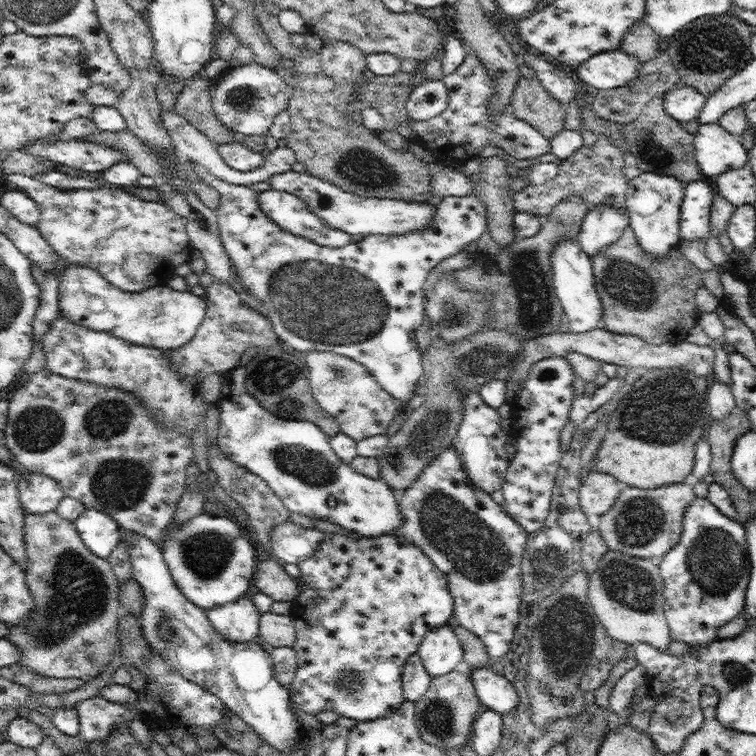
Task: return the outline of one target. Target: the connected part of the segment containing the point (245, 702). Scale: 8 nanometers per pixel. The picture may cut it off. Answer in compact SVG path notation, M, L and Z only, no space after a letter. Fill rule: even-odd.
M124 530L122 538L125 538L131 546L133 568L131 578L138 582L144 594L145 603L142 613L136 617L142 636L146 638L151 651L163 657L166 664L170 664L170 668L174 668L186 680L191 680L193 686L214 693L226 707L258 731L258 735L270 745L280 751L294 751L296 739L301 739L301 731L304 729L293 711L294 705L292 706L289 690L278 682L271 654L262 649L261 640L240 643L224 639L210 623L207 611L190 602L176 587L168 565L164 561L161 545L149 540L145 535L138 535L131 531Z

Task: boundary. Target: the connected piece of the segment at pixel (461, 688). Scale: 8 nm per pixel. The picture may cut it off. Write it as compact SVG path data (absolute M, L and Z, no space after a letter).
M464 667L434 677L426 694L415 702L416 722L422 740L430 746L438 746L444 750L467 746L473 722L482 711L482 704L470 678L470 670Z

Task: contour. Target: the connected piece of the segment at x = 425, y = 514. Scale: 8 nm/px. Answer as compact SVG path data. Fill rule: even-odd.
M454 446L440 452L424 467L414 484L398 495L398 506L404 525L396 536L404 536L418 546L446 576L453 598L453 618L482 639L491 659L489 665L503 659L520 623L523 592L521 563L530 537L528 533L500 507L492 495L472 486Z

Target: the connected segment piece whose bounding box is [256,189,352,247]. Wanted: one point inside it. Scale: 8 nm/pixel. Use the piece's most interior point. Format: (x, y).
(290, 213)

